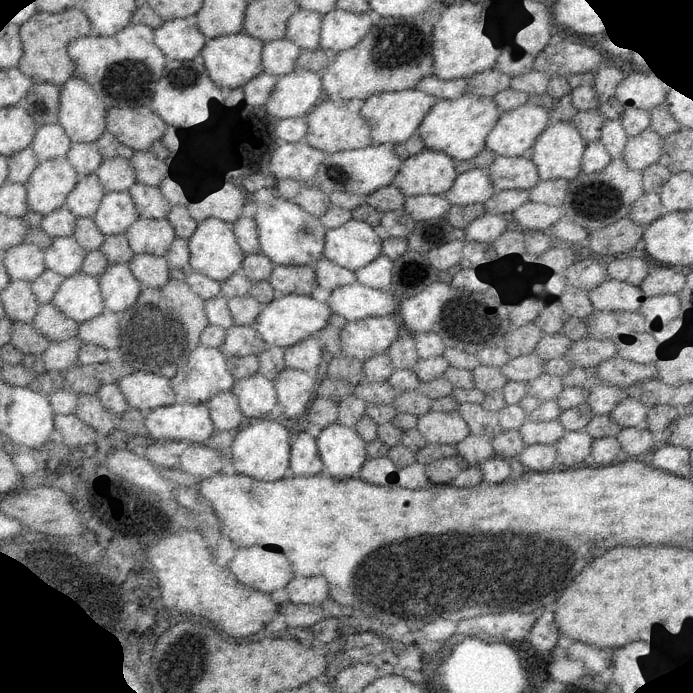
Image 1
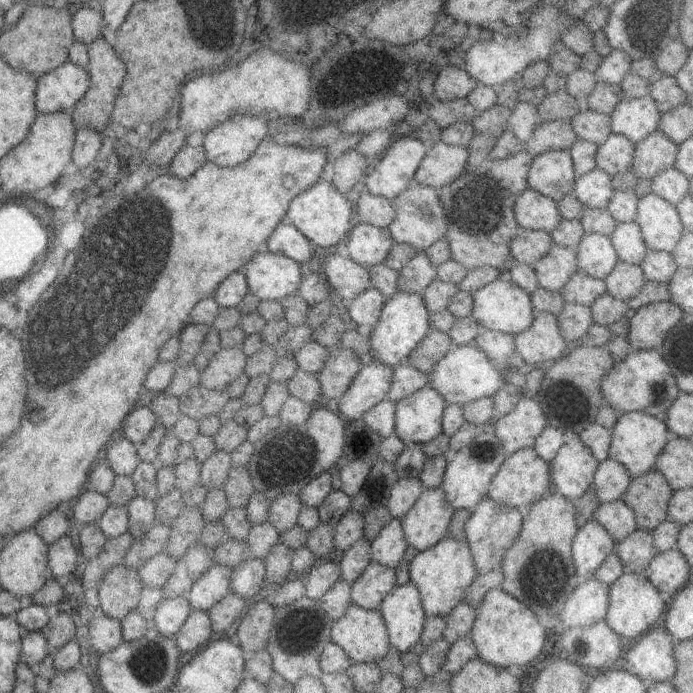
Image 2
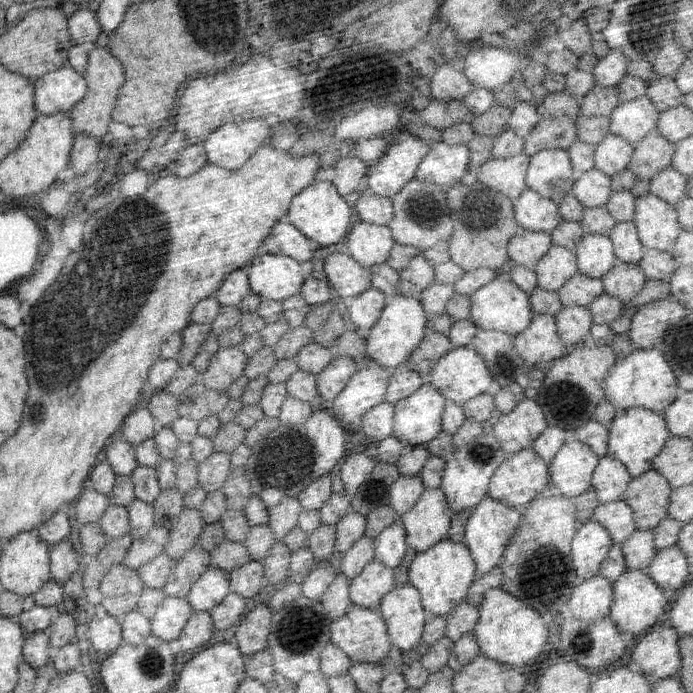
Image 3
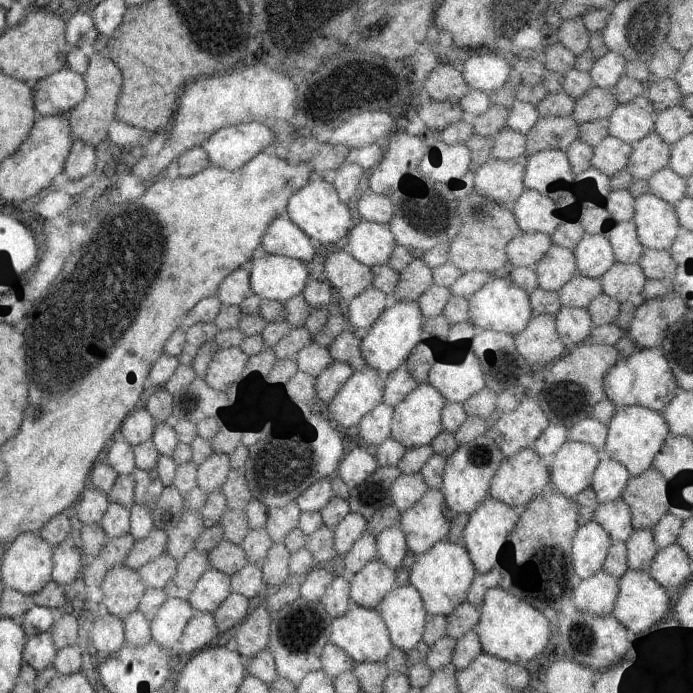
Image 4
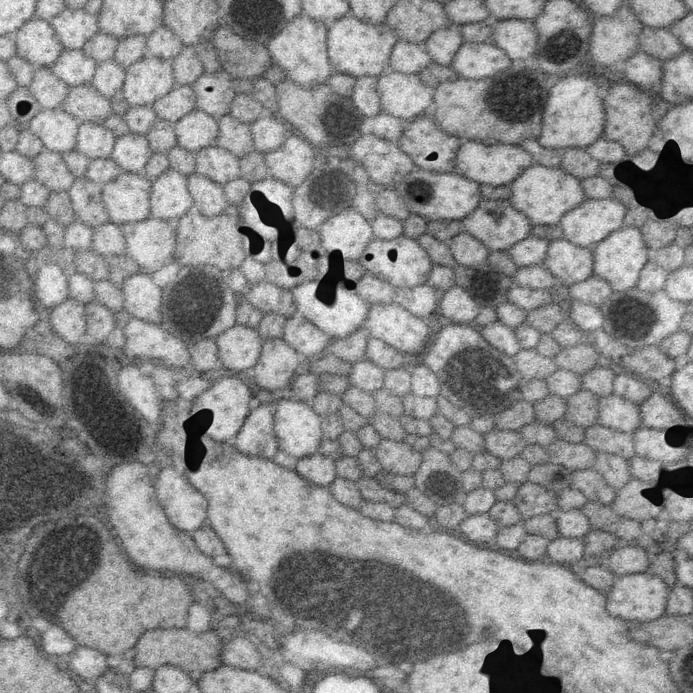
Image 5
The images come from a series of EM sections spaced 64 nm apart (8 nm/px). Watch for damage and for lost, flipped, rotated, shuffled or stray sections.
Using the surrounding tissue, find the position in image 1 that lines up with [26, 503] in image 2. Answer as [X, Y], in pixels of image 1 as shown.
[672, 491]

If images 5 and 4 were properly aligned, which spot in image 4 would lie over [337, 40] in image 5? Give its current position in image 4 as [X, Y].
[645, 415]

